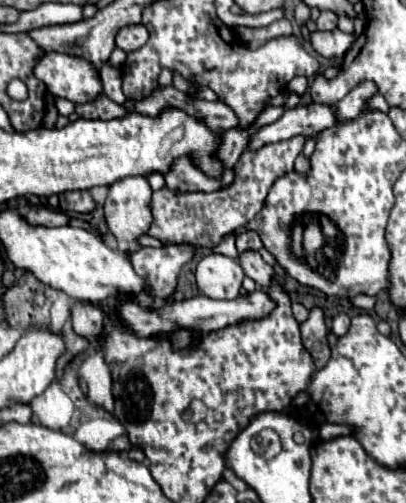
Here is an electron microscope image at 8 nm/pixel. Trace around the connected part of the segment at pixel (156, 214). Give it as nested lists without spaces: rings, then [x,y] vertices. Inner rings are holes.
[[[297,135],[287,141],[269,143],[257,151],[245,151],[233,167],[233,183],[229,187],[217,189],[217,193],[173,193],[165,187],[153,191],[153,225],[149,227],[149,235],[165,245],[193,245],[213,249],[223,237],[233,235],[235,229],[247,225],[261,211],[273,181],[293,169],[293,161],[299,151],[303,151],[303,143],[305,137]]]

